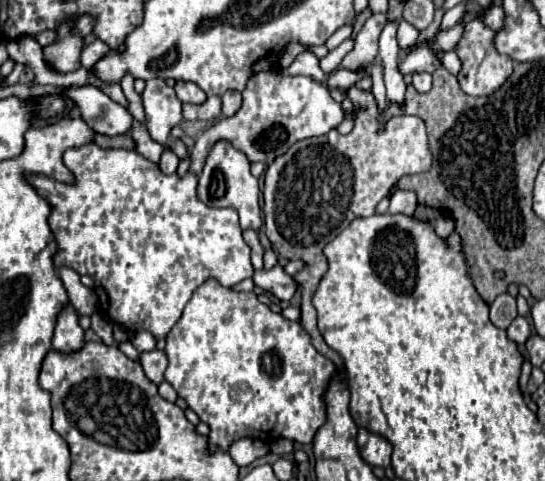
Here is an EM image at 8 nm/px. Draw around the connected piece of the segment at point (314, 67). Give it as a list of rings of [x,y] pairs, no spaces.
[[[301,52],[301,54],[293,60],[293,64],[287,68],[279,68],[279,72],[281,72],[283,76],[310,76],[320,83],[326,79],[326,75],[320,67],[319,58],[313,56],[311,52]]]

